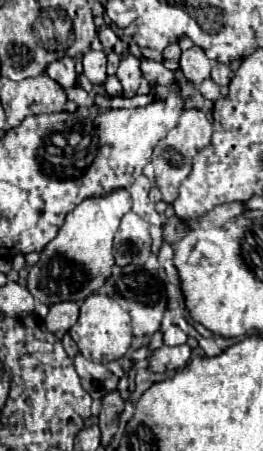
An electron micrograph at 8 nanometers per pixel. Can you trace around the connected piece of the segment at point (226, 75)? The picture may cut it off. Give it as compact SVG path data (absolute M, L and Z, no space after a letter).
M214 63L214 69L212 69L212 79L218 83L218 85L228 85L232 81L232 69L230 65L224 65L224 63Z

